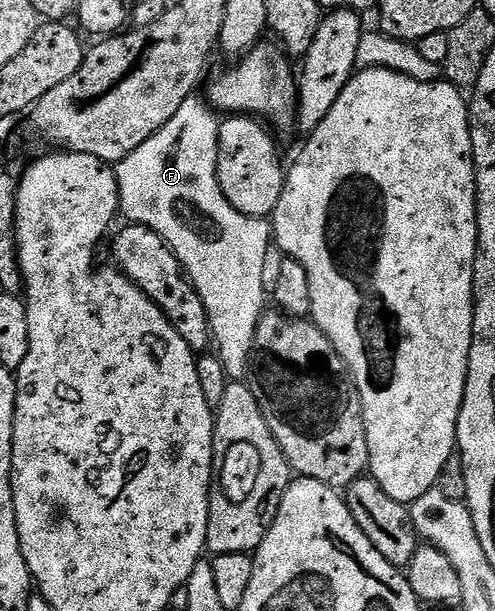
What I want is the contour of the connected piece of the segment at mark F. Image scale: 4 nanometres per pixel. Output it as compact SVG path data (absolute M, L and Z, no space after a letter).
M188 97L165 126L114 168L118 206L130 224L151 228L174 251L204 302L213 347L222 354L250 354L254 352L256 326L268 304L266 251L272 248L272 224L261 216L240 214L224 198L218 181L220 120L200 97Z

